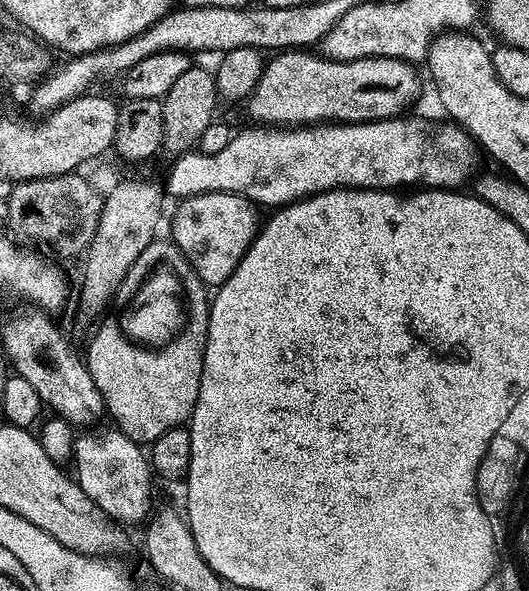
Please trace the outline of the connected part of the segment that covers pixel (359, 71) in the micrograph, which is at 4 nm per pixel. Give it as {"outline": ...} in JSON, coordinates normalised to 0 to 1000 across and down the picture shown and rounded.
{"outline":[[[578,83],[539,85],[518,93],[520,98],[499,110],[493,122],[493,135],[486,135],[486,149],[478,149],[474,164],[465,168],[463,181],[474,191],[474,200],[482,210],[495,210],[505,217],[580,217],[590,210],[662,210],[667,206],[713,206],[720,200],[743,200],[764,191],[762,184],[783,169],[792,159],[792,132],[784,127],[786,113],[775,105],[758,105],[749,98],[684,98],[665,105],[628,105],[616,95],[601,90],[582,88]]]}

